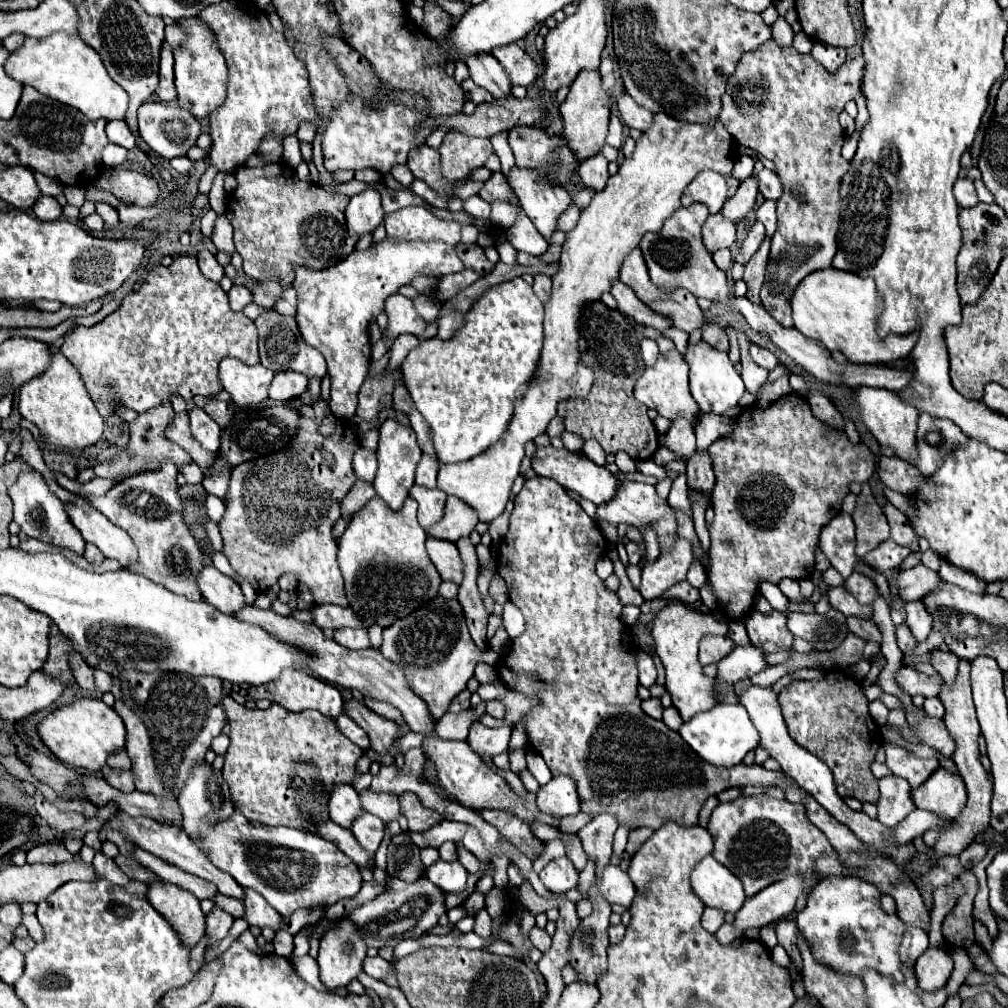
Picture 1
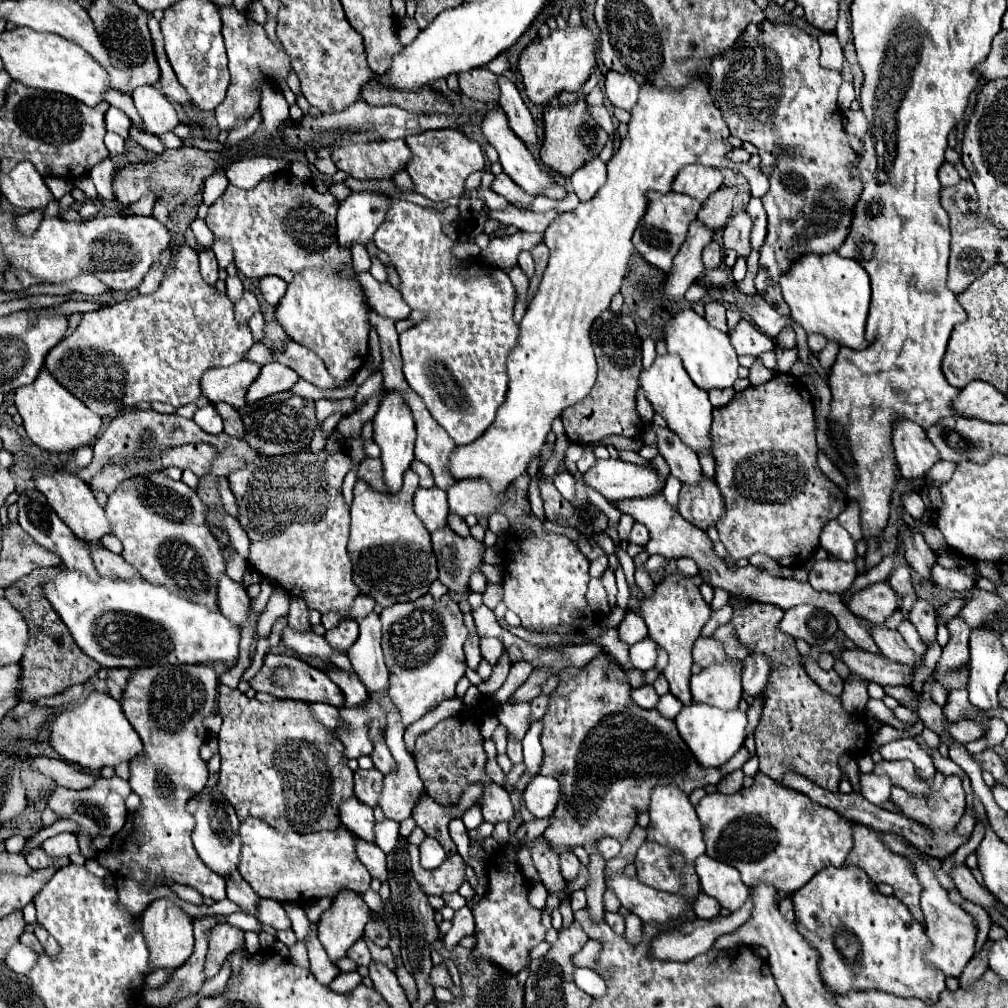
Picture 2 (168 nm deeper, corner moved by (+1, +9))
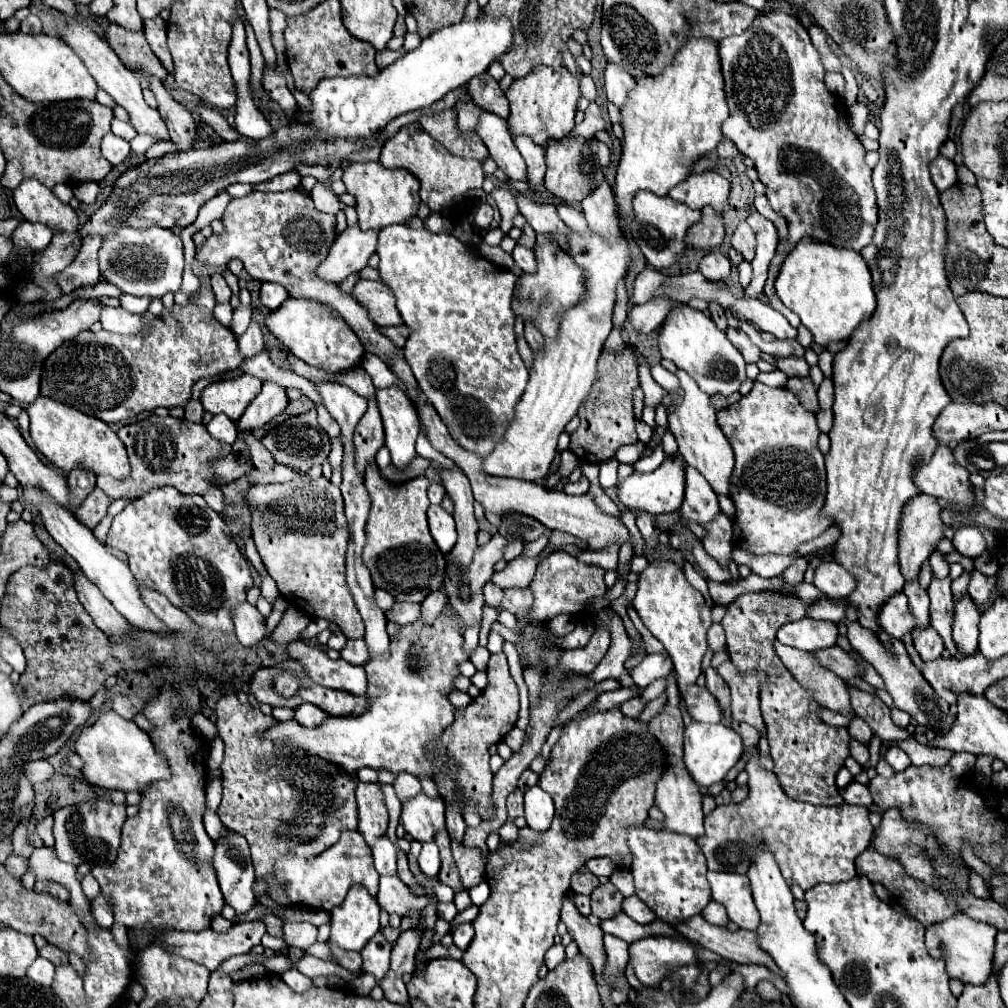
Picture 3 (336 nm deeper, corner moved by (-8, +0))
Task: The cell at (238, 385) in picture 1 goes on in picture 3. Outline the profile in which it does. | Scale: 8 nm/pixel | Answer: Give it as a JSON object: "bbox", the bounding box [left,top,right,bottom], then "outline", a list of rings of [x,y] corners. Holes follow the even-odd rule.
{"bbox":[201,375,263,421],"outline":[[[241,375],[239,379],[221,379],[221,381],[209,383],[201,391],[201,403],[205,411],[213,415],[225,413],[229,419],[239,421],[247,405],[261,391],[261,385],[263,385],[261,379],[253,375]]]}

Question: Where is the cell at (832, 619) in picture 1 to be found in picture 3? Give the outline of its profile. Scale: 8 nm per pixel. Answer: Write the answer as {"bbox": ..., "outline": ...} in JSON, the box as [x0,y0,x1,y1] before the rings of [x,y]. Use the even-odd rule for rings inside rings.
{"bbox":[777,617,839,653],"outline":[[[809,617],[787,623],[777,631],[777,639],[783,645],[811,651],[811,653],[833,647],[837,643],[837,637],[839,637],[839,631],[837,631],[835,623],[815,621]]]}

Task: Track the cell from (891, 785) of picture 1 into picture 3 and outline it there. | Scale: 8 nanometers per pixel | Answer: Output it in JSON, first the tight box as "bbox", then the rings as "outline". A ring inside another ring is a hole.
{"bbox":[839,781,873,807],"outline":[[[853,781],[847,789],[839,791],[845,799],[845,803],[851,803],[851,805],[863,805],[863,807],[871,807],[873,805],[873,797],[869,793],[869,787],[867,785],[861,785],[857,781]]]}

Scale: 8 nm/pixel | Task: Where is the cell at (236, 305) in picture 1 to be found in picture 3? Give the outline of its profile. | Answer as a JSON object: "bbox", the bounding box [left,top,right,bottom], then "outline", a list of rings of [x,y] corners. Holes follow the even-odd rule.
{"bbox":[239,321,263,357],"outline":[[[251,321],[247,331],[239,337],[239,349],[245,357],[253,357],[263,347],[263,331],[257,321]]]}

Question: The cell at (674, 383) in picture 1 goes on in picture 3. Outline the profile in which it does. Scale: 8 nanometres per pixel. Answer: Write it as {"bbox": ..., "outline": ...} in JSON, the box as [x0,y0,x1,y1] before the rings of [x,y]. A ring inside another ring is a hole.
{"bbox":[667,369,733,495],"outline":[[[677,369],[675,375],[683,389],[683,395],[679,397],[679,401],[675,405],[675,411],[669,413],[669,417],[667,417],[669,431],[675,435],[675,439],[679,443],[679,453],[685,459],[685,463],[699,469],[699,473],[703,473],[703,477],[711,483],[715,493],[729,495],[729,477],[733,471],[733,449],[715,421],[717,411],[711,403],[711,395],[703,393],[699,389],[699,385],[695,385],[695,381],[691,381],[691,377],[687,377],[685,371]]]}

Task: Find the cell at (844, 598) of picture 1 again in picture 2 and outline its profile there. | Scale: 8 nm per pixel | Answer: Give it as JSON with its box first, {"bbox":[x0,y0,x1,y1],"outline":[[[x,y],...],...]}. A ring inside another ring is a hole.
{"bbox":[846,582,898,624],"outline":[[[876,582],[856,592],[846,606],[852,614],[870,620],[872,624],[884,624],[884,620],[898,610],[898,596],[886,582]]]}

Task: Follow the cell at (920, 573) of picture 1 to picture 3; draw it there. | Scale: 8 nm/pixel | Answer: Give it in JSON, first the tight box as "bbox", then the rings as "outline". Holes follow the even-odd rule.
{"bbox":[967,571,995,603],"outline":[[[973,571],[971,573],[971,579],[969,579],[969,587],[967,587],[967,593],[969,597],[975,601],[975,603],[985,603],[991,595],[991,591],[995,589],[995,577],[987,577],[979,571]]]}

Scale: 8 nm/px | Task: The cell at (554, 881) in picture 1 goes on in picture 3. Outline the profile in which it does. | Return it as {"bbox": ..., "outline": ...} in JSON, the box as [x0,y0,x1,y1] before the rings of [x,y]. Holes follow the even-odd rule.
{"bbox":[571,867,599,895],"outline":[[[581,867],[573,877],[571,877],[571,891],[573,893],[583,893],[583,895],[591,895],[591,891],[599,885],[599,879],[589,873],[589,869]]]}

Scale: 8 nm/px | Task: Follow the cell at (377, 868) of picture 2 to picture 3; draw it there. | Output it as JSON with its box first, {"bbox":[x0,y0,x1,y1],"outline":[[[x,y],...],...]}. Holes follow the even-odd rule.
{"bbox":[377,875,431,917],"outline":[[[397,875],[381,877],[377,901],[387,913],[399,913],[401,917],[413,909],[425,909],[431,903],[429,897],[415,897],[409,893],[409,887]]]}

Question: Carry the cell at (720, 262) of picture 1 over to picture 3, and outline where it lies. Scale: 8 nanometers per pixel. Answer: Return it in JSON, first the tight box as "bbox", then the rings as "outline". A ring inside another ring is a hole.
{"bbox":[699,251,731,281],"outline":[[[709,251],[701,261],[699,261],[699,271],[705,277],[711,277],[711,281],[723,281],[729,277],[731,271],[731,261],[727,255],[721,251]]]}

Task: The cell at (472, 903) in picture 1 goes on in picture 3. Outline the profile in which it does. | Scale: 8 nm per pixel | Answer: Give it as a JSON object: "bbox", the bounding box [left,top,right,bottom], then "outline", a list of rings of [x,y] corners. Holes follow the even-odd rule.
{"bbox":[437,901,459,923],"outline":[[[451,901],[451,903],[439,903],[439,905],[437,905],[437,913],[439,913],[441,919],[445,919],[445,921],[451,923],[459,911],[457,911],[455,903]]]}

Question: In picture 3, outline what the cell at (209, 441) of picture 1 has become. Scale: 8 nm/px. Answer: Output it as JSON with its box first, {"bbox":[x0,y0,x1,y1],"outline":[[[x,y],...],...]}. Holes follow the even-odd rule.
{"bbox":[205,415,237,443],"outline":[[[215,415],[205,427],[211,433],[211,437],[215,437],[219,441],[233,443],[237,439],[237,425],[227,415]]]}

